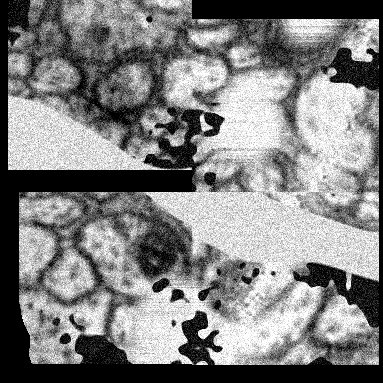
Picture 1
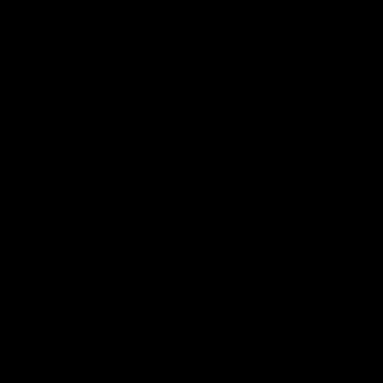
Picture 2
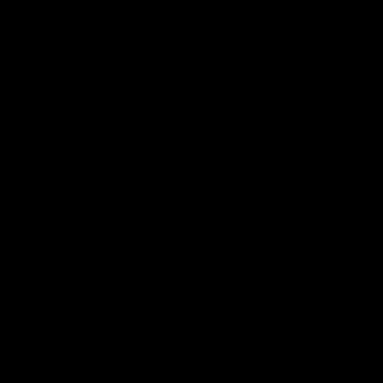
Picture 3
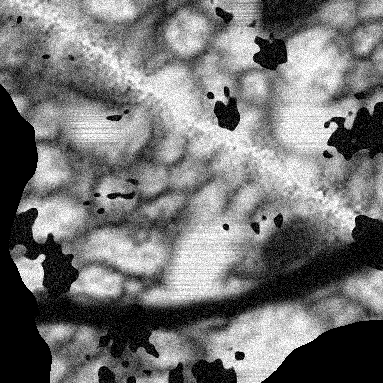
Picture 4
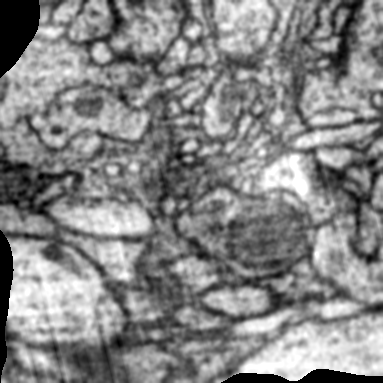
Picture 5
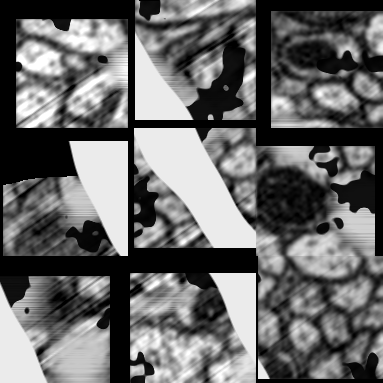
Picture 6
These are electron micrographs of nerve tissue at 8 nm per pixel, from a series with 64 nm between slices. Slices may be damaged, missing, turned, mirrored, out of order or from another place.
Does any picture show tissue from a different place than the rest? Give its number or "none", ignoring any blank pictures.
5

